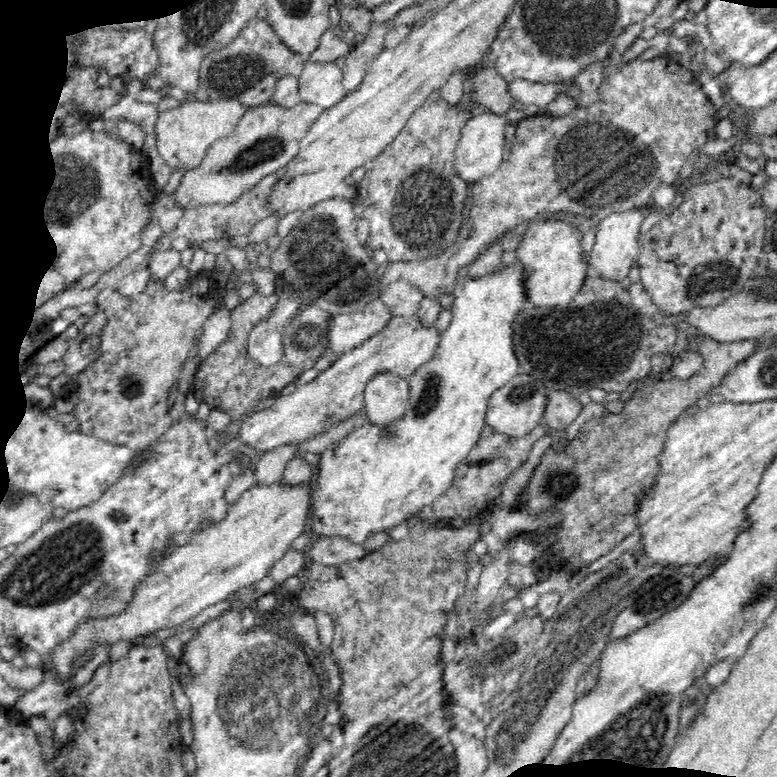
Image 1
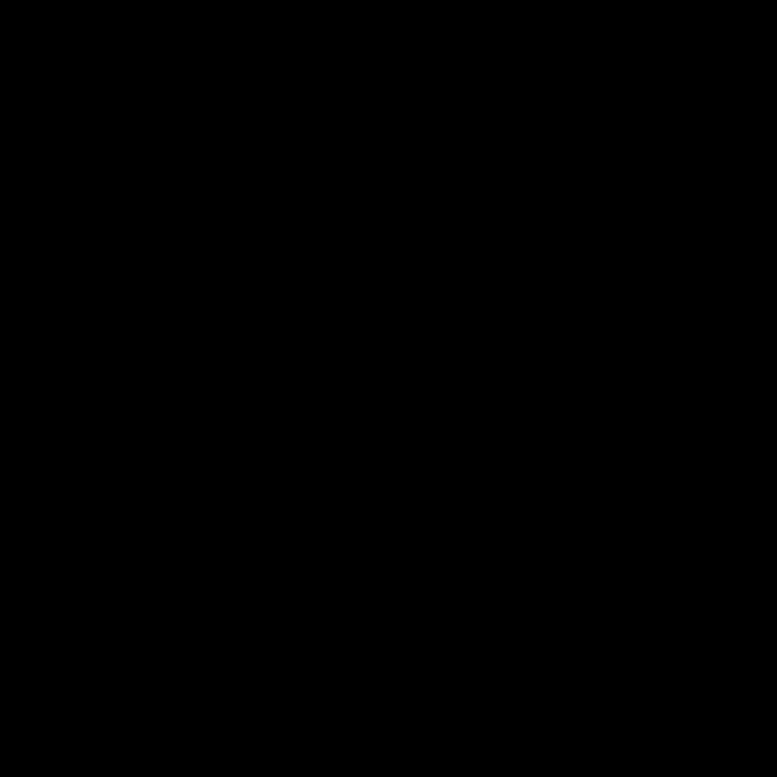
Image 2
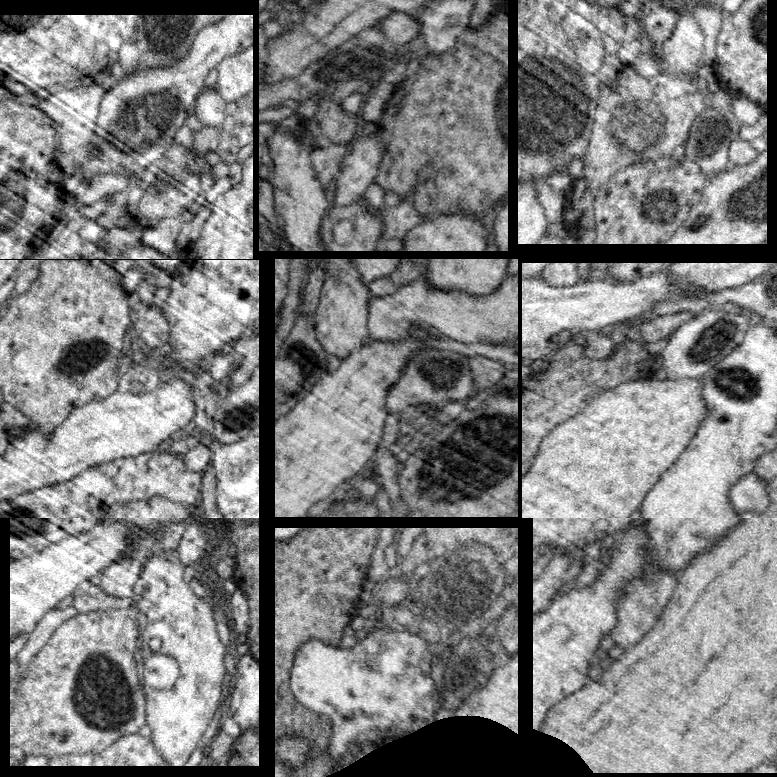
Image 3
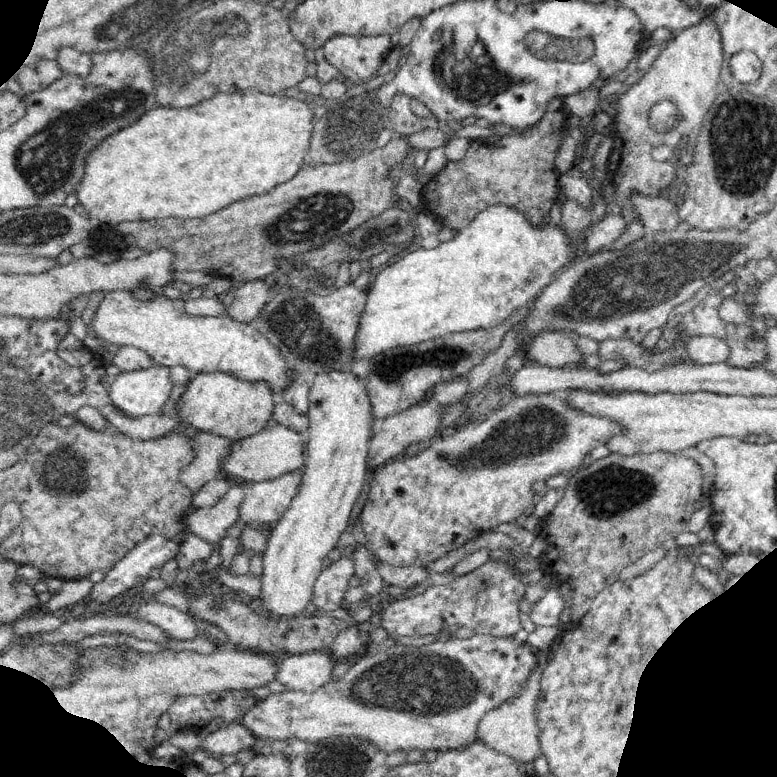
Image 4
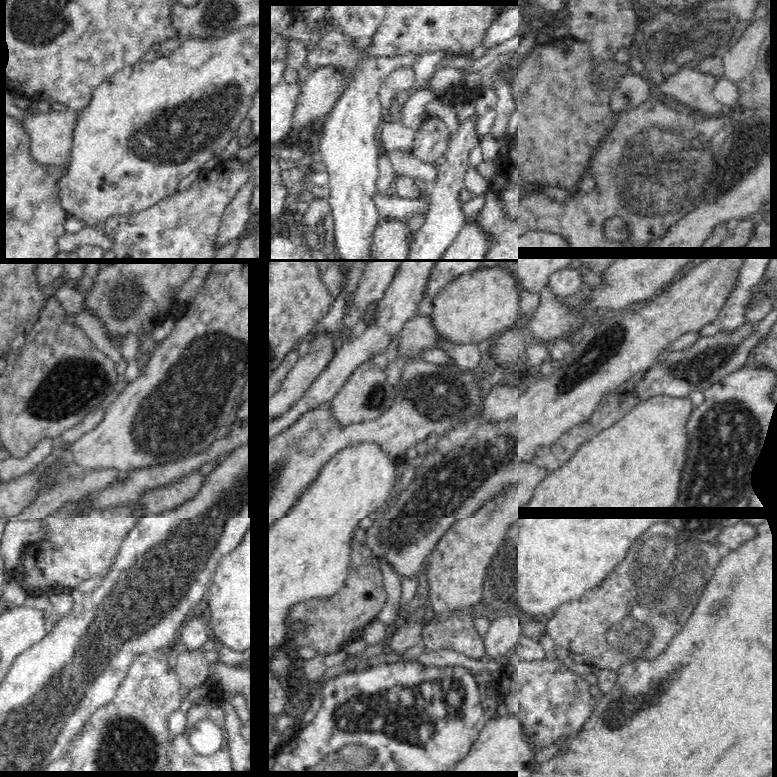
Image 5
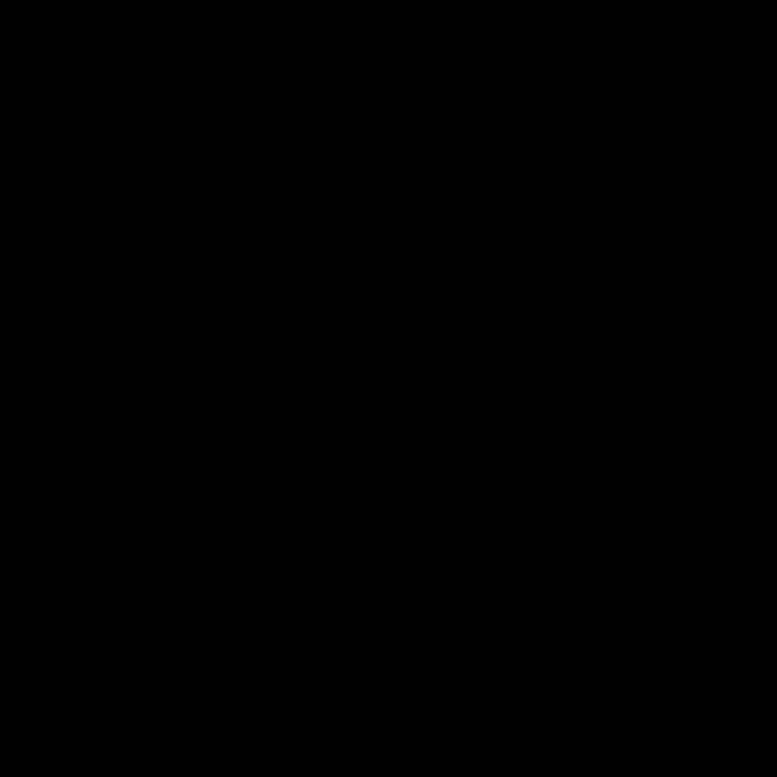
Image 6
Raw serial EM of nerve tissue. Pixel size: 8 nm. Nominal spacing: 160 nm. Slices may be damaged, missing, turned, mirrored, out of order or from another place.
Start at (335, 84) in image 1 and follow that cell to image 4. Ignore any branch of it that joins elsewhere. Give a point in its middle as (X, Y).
(302, 672)

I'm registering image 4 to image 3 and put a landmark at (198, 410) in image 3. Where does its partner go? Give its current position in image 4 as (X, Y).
(512, 384)

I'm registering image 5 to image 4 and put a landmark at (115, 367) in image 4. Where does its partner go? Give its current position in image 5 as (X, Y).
(589, 267)

